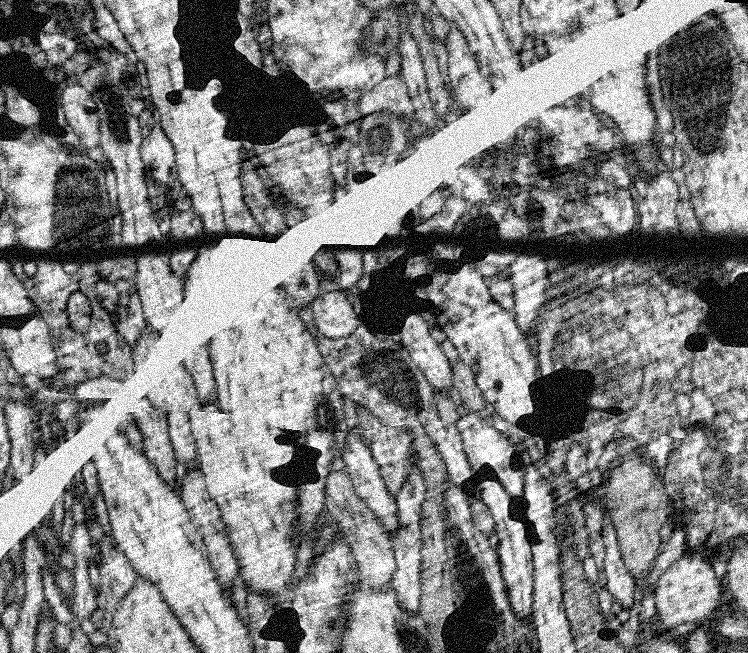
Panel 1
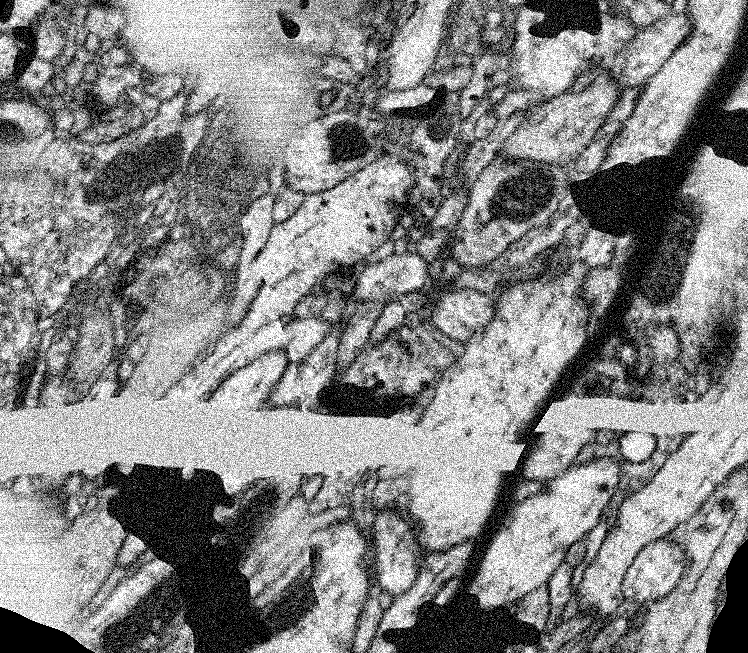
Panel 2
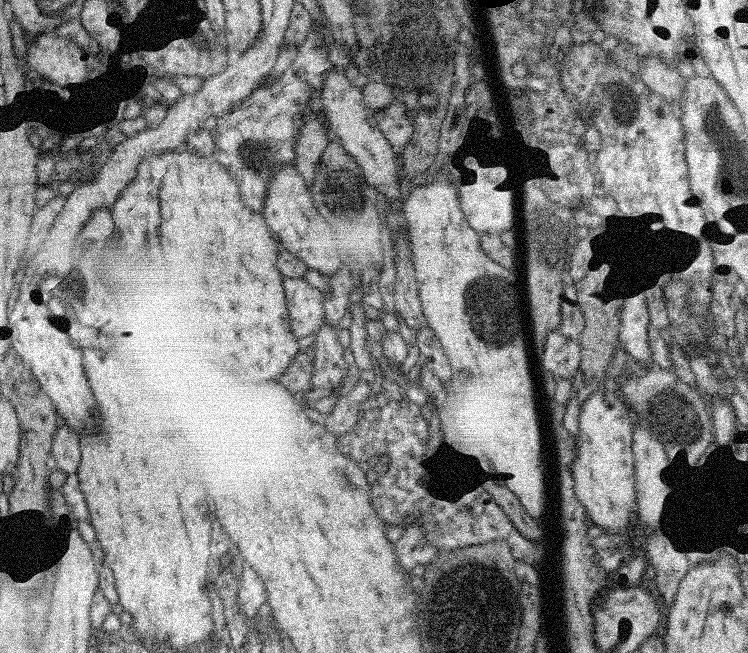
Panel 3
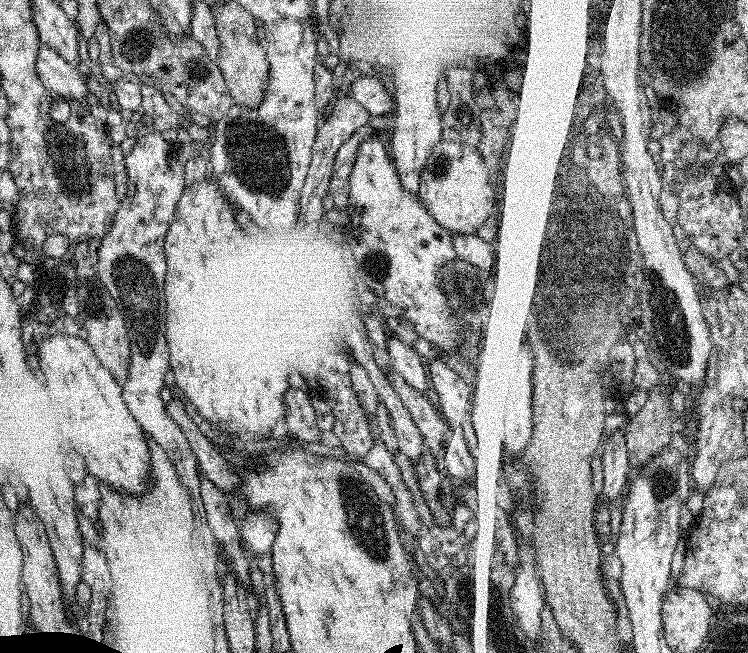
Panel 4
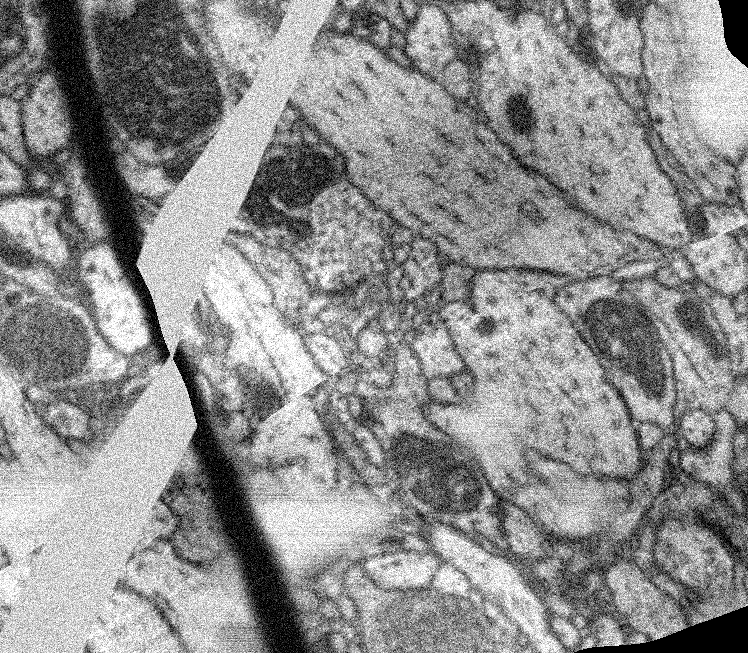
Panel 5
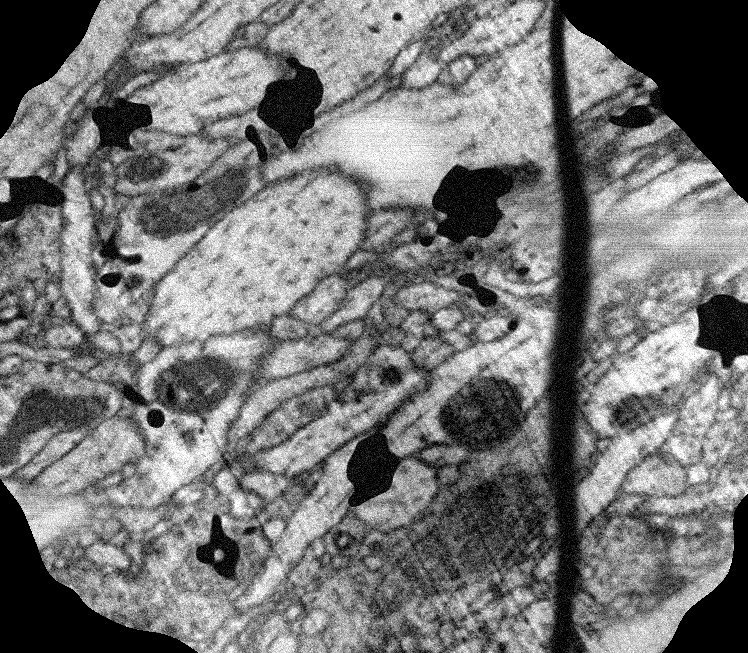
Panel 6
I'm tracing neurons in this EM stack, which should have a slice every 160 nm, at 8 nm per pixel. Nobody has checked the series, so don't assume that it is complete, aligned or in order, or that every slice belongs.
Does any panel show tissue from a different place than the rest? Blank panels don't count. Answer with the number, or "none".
none

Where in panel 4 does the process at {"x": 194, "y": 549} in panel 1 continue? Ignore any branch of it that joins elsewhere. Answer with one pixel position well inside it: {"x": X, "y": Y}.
{"x": 87, "y": 406}

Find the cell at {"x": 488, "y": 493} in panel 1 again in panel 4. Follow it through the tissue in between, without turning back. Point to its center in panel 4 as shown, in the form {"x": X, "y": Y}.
{"x": 453, "y": 394}

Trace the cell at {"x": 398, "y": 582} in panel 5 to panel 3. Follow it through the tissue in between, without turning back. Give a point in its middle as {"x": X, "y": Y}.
{"x": 391, "y": 118}

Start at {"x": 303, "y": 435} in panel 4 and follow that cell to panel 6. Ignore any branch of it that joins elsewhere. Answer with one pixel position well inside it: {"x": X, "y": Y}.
{"x": 384, "y": 223}

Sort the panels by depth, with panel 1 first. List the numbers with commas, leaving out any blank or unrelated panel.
1, 2, 4, 6, 3, 5

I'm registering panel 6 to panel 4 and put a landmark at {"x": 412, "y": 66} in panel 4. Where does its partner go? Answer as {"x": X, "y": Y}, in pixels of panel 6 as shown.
{"x": 278, "y": 548}

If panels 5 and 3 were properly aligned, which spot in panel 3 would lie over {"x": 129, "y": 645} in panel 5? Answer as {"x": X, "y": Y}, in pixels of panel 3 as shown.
{"x": 725, "y": 154}

